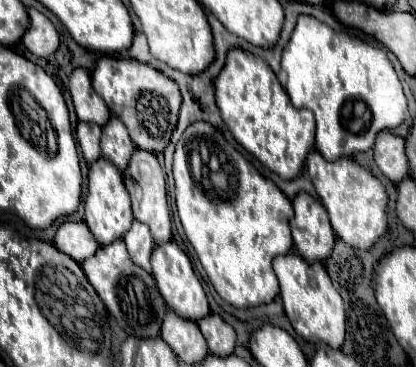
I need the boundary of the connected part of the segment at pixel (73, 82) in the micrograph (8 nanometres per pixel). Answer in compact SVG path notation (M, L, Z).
M75 68L69 78L69 92L73 98L73 106L77 112L77 118L83 122L93 122L103 126L111 112L101 100L101 96L91 86L91 76L85 68Z

